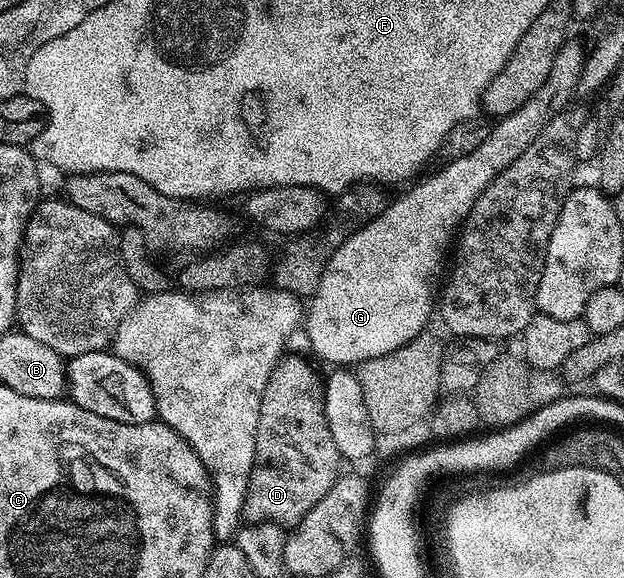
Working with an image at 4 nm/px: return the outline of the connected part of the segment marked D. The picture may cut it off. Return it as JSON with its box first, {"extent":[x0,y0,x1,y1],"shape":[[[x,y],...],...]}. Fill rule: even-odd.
{"extent":[241,354,343,520],"shape":[[[301,354],[282,355],[261,395],[255,458],[253,469],[249,474],[245,504],[241,507],[241,512],[248,512],[248,515],[255,520],[262,517],[296,519],[296,516],[307,515],[315,506],[315,502],[319,502],[319,498],[323,498],[327,490],[331,490],[339,475],[337,467],[342,467],[343,464],[335,442],[331,438],[331,430],[327,426],[322,373],[317,373],[305,359],[306,357]]]}

